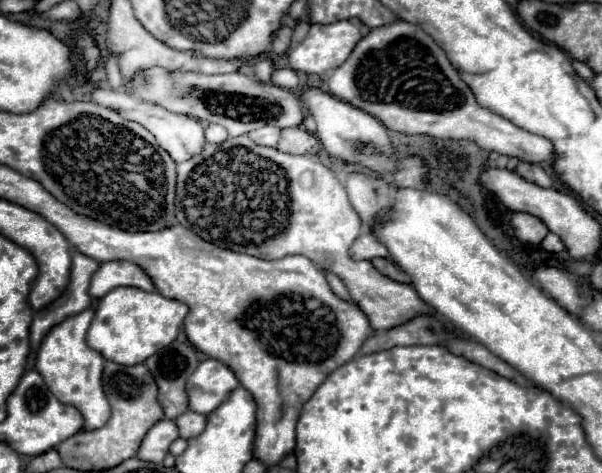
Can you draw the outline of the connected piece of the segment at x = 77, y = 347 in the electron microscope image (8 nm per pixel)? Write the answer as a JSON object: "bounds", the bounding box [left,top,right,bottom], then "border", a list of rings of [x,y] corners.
{"bounds":[35,308,111,432],"border":[[[87,308],[79,312],[77,316],[71,316],[65,322],[57,324],[41,342],[37,350],[37,362],[35,362],[35,370],[43,376],[47,388],[55,394],[55,398],[61,404],[67,404],[79,410],[79,414],[83,416],[85,432],[105,426],[105,422],[111,416],[111,408],[101,386],[101,372],[103,372],[105,358],[97,350],[89,348],[85,340],[91,320],[93,320],[93,310]]]}

